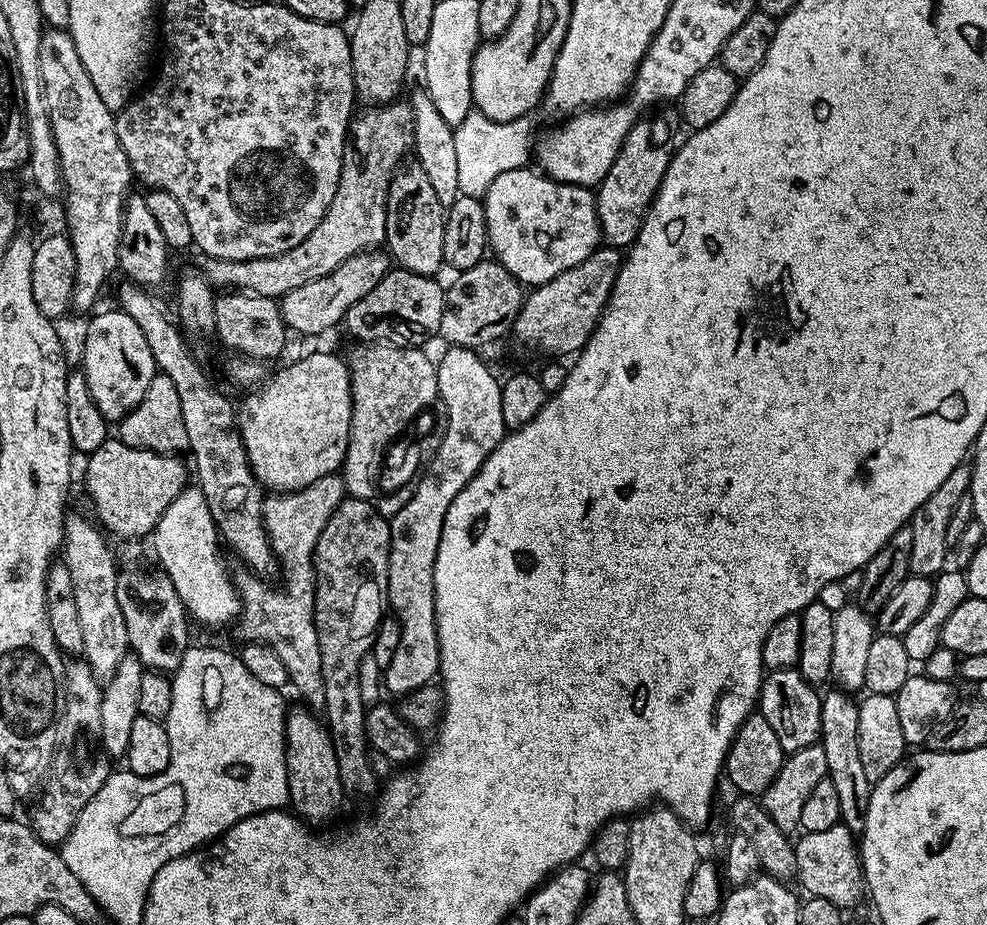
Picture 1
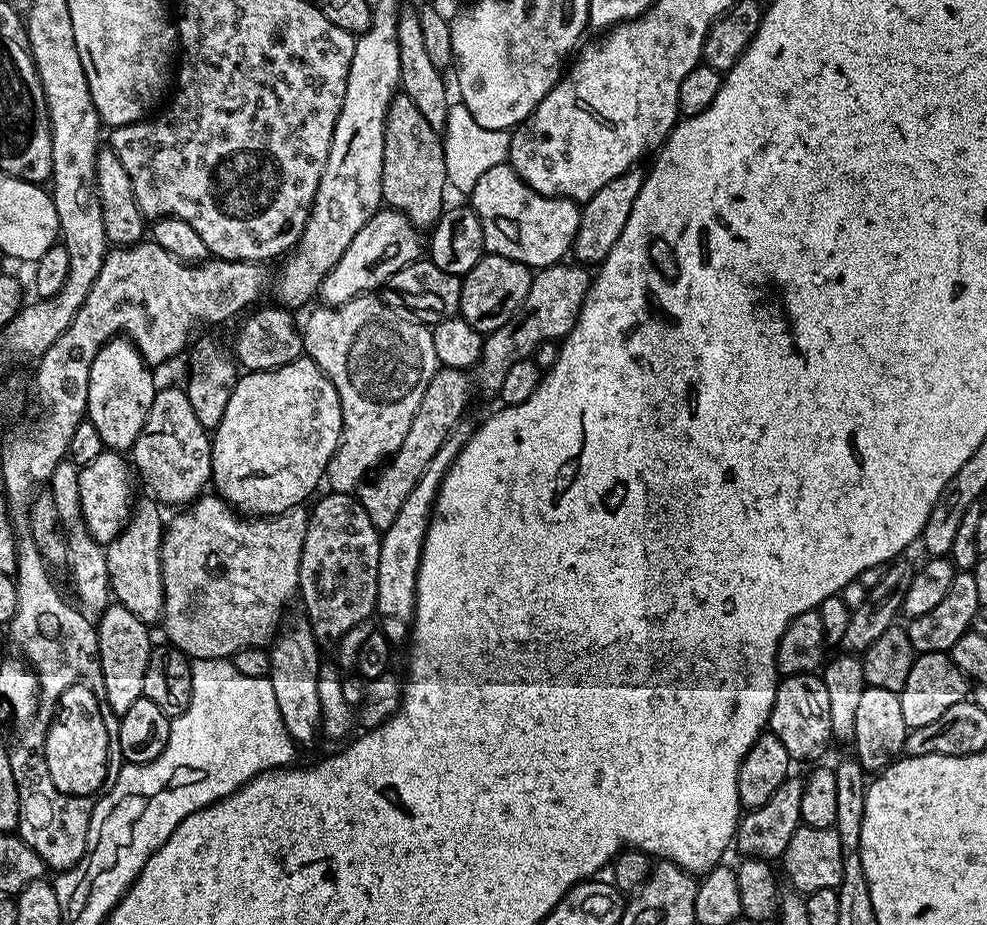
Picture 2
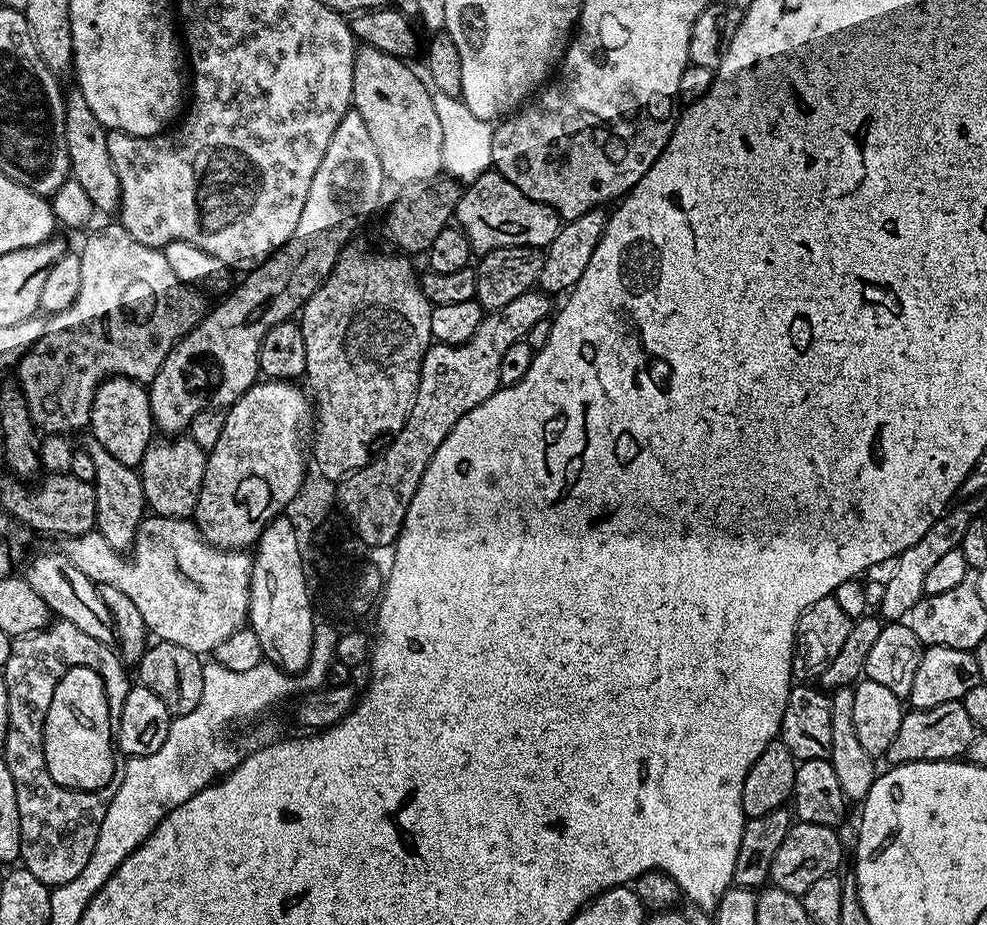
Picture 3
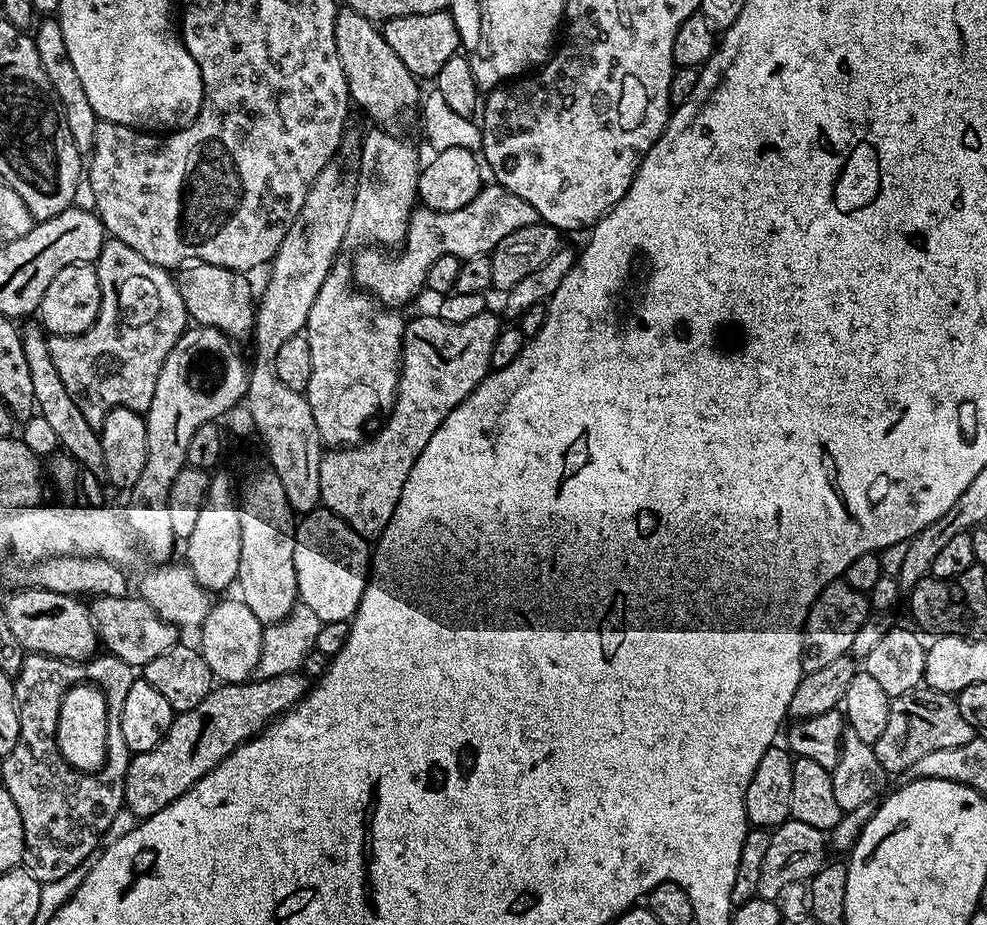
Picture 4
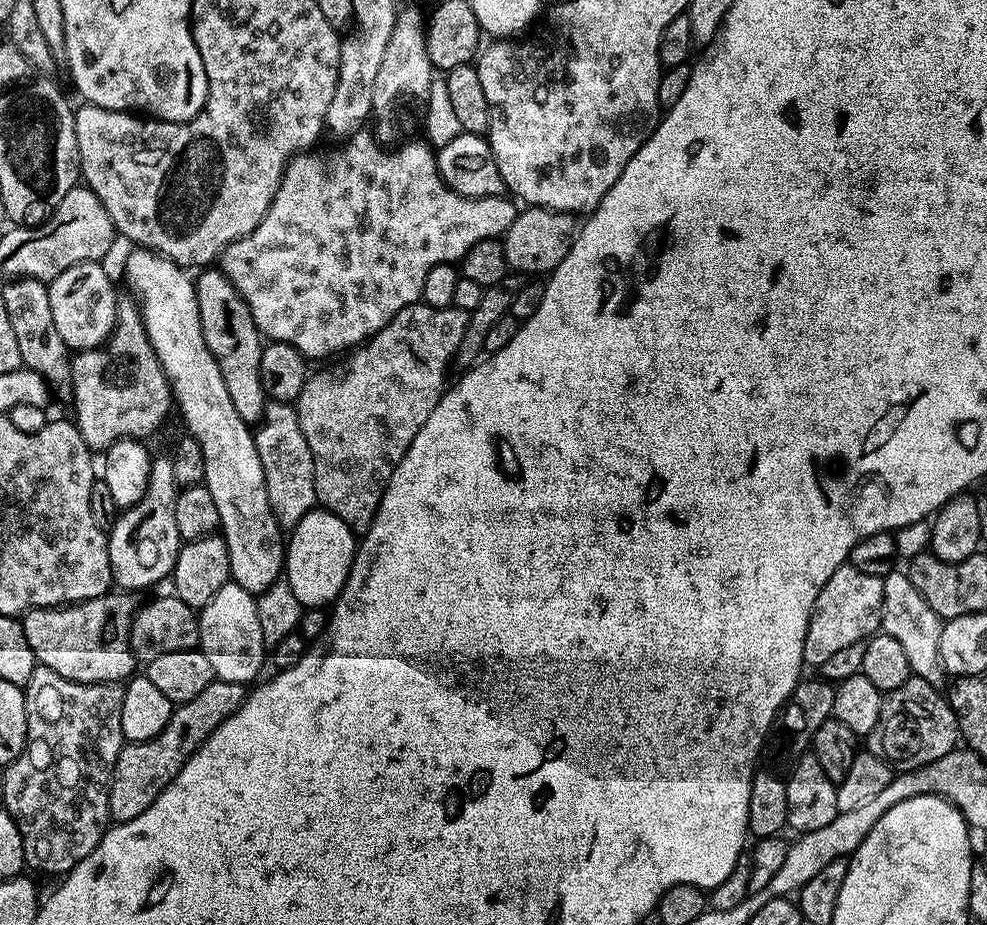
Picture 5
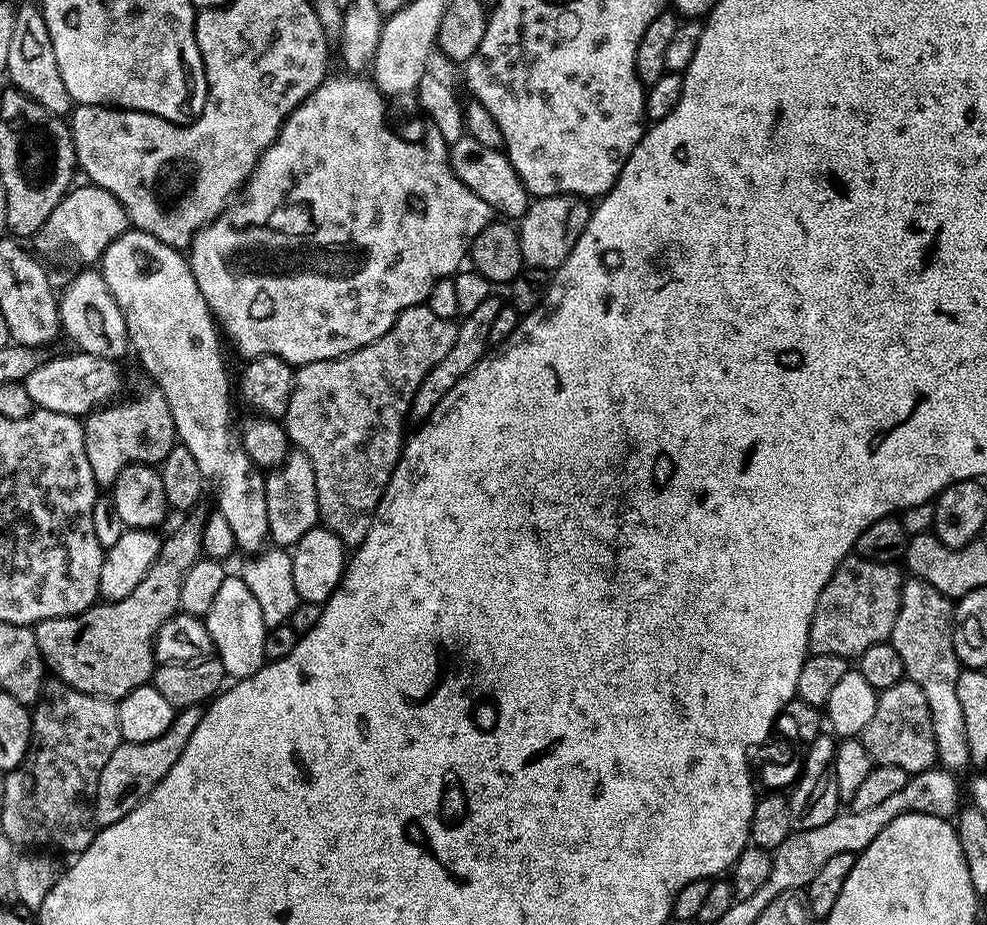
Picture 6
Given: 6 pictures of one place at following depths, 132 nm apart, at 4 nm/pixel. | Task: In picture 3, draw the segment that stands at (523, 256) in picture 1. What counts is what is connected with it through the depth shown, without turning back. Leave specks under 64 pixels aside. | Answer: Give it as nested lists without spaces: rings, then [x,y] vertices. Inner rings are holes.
[[[495,170],[482,173],[473,184],[461,191],[454,220],[466,234],[473,253],[476,254],[510,246],[544,250],[550,242],[554,242],[562,227],[560,215],[555,208],[522,194],[522,190],[514,186],[514,182]]]

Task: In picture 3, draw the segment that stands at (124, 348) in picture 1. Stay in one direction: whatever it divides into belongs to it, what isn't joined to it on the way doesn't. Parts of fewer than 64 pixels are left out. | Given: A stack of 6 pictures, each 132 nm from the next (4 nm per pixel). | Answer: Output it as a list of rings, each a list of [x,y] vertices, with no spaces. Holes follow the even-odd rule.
[[[114,376],[97,386],[92,403],[92,419],[90,421],[90,435],[102,442],[106,450],[118,462],[136,468],[144,461],[148,445],[153,443],[154,425],[150,398],[147,387],[139,384],[137,380],[127,380],[125,376]]]

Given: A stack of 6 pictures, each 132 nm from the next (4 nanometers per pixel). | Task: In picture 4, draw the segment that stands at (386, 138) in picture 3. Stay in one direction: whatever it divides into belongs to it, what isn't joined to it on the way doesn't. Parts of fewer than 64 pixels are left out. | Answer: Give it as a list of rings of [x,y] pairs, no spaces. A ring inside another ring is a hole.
[[[344,6],[337,11],[334,18],[334,46],[338,46],[338,58],[342,62],[342,70],[346,74],[346,82],[348,83],[348,95],[351,103],[356,104],[360,108],[364,108],[364,112],[372,120],[377,120],[377,125],[392,126],[399,116],[404,116],[412,107],[419,105],[422,100],[422,91],[418,85],[417,77],[413,76],[410,70],[406,70],[406,66],[402,66],[402,58],[398,58],[398,54],[394,54],[394,50],[390,50],[390,46],[386,46],[384,41],[384,33],[373,21],[362,18],[362,14],[358,14],[353,8]]]

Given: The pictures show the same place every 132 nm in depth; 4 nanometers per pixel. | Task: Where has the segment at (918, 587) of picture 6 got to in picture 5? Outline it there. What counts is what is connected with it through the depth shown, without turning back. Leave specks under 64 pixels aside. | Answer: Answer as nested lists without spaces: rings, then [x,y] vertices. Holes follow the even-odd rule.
[[[894,570],[884,577],[884,605],[880,627],[906,649],[912,675],[937,686],[943,685],[946,673],[940,657],[939,642],[944,621],[938,614],[934,614],[934,610],[930,610],[926,598],[922,598],[922,594],[914,590],[914,582],[910,582],[907,571]]]

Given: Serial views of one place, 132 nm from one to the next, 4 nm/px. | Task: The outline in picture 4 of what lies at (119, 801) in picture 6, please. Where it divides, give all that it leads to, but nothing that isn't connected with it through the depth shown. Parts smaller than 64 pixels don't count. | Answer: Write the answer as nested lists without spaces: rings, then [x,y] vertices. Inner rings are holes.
[[[300,670],[295,672],[287,672],[286,674],[274,674],[270,678],[252,678],[243,684],[226,684],[221,683],[219,686],[213,687],[210,694],[206,694],[206,698],[202,698],[202,702],[198,702],[198,706],[194,706],[194,710],[186,710],[185,712],[175,713],[172,717],[172,725],[170,730],[166,730],[164,737],[158,742],[158,746],[154,746],[150,750],[145,752],[137,752],[128,761],[128,769],[124,775],[124,803],[123,807],[134,813],[137,818],[143,818],[146,816],[156,816],[158,810],[162,810],[170,802],[179,800],[182,794],[186,794],[190,790],[190,786],[194,786],[197,782],[203,778],[203,776],[211,776],[214,766],[218,766],[218,762],[222,762],[233,752],[240,744],[247,744],[251,741],[252,737],[260,735],[264,731],[264,728],[272,723],[273,720],[283,717],[285,712],[288,712],[294,705],[299,702],[310,687],[310,680]]]

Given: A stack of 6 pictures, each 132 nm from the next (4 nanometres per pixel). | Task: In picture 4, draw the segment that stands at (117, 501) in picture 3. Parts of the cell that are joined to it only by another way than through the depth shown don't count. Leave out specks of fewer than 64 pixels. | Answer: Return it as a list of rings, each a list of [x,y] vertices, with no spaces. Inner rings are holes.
[[[33,322],[22,328],[20,337],[22,350],[26,354],[26,366],[30,366],[30,382],[34,382],[34,398],[36,399],[36,412],[46,418],[46,423],[58,434],[60,448],[76,461],[83,471],[92,472],[98,477],[104,476],[104,455],[100,445],[100,434],[97,429],[86,422],[82,410],[66,394],[66,386],[62,386],[62,378],[58,378],[58,370],[54,370],[54,362],[50,358],[48,349],[48,336],[39,323]]]

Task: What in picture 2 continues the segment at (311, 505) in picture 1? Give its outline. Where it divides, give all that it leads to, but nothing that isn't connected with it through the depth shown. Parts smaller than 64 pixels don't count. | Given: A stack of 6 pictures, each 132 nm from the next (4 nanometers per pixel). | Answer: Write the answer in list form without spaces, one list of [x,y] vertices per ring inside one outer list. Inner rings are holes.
[[[204,494],[199,497],[187,510],[180,510],[173,520],[167,521],[164,530],[164,541],[162,542],[162,550],[160,551],[160,557],[162,558],[162,586],[164,587],[164,614],[162,617],[162,625],[164,624],[164,632],[166,635],[167,643],[173,644],[178,650],[182,650],[184,655],[191,658],[192,660],[223,660],[230,658],[238,650],[246,650],[247,648],[262,648],[271,645],[275,641],[281,627],[282,621],[280,619],[284,616],[284,607],[287,606],[291,600],[295,601],[298,596],[298,589],[300,587],[300,563],[302,562],[302,542],[306,542],[306,526],[308,525],[308,514],[309,509],[301,506],[299,508],[291,508],[288,512],[283,512],[277,516],[262,516],[259,518],[249,518],[236,511],[231,504],[226,503],[221,496],[215,494]]]

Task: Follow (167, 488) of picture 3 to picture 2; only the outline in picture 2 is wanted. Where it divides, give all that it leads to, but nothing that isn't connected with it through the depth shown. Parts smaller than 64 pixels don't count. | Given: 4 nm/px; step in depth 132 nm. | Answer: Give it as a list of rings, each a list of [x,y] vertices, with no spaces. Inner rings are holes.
[[[161,387],[157,391],[154,402],[150,406],[148,421],[144,423],[144,430],[130,450],[130,460],[134,465],[135,471],[136,468],[140,471],[140,476],[144,479],[145,486],[153,492],[149,493],[161,505],[191,505],[207,489],[204,487],[209,487],[212,478],[212,442],[210,432],[209,429],[202,426],[202,422],[198,422],[198,418],[194,418],[194,409],[190,407],[190,398],[183,387]]]

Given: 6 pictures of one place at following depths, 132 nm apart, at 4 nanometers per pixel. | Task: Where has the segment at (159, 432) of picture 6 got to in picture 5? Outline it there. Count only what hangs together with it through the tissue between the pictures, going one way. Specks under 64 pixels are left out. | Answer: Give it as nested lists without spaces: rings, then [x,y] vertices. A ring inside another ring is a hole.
[[[117,299],[116,325],[112,327],[112,335],[99,348],[80,350],[71,357],[72,394],[70,403],[76,407],[74,423],[82,434],[82,438],[93,450],[107,450],[111,444],[119,440],[147,441],[164,424],[168,411],[173,411],[172,388],[164,373],[164,367],[154,354],[154,346],[150,346],[150,338],[146,334],[144,320],[140,317],[140,305],[135,299]]]

